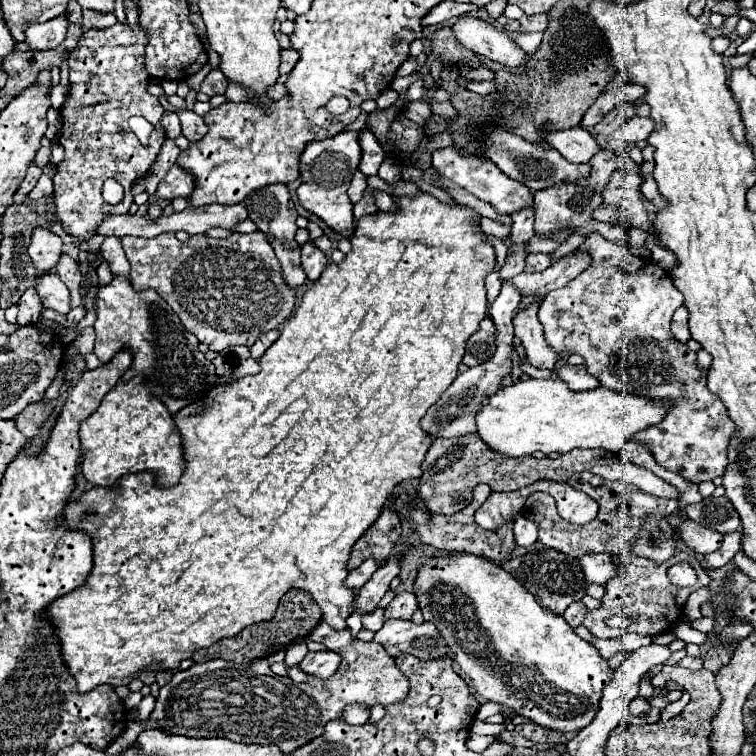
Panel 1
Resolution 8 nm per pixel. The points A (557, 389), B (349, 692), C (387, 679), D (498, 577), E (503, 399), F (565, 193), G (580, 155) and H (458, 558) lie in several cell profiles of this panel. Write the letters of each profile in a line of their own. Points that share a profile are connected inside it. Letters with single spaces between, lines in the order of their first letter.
A E
B C
D H
F
G

